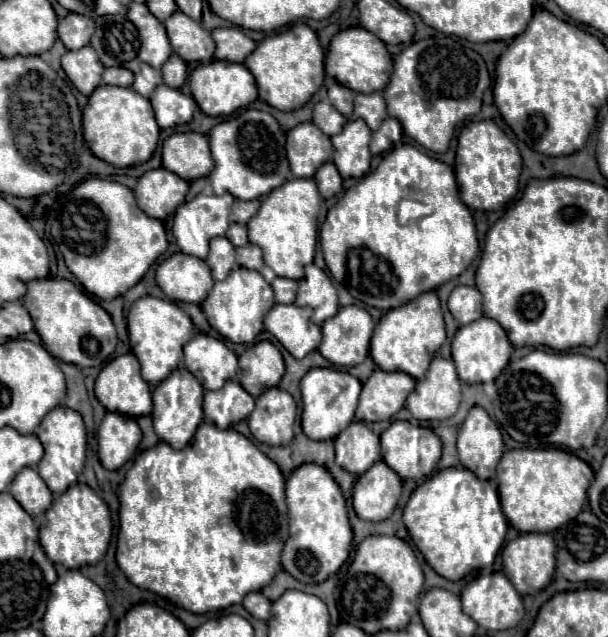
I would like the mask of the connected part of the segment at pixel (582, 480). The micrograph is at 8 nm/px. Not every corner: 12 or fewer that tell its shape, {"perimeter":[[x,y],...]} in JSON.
{"perimeter":[[511,449],[501,509],[551,533],[587,503],[591,467],[563,449]]}

